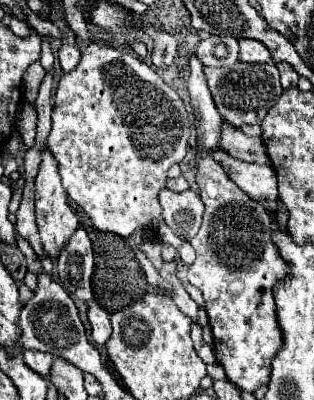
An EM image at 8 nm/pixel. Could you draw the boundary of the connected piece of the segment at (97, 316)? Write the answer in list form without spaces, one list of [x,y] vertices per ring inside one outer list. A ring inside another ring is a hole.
[[[90,304],[88,320],[90,320],[90,326],[92,326],[92,340],[96,344],[104,346],[110,340],[110,332],[112,332],[108,312],[104,308],[100,308],[98,304]]]

